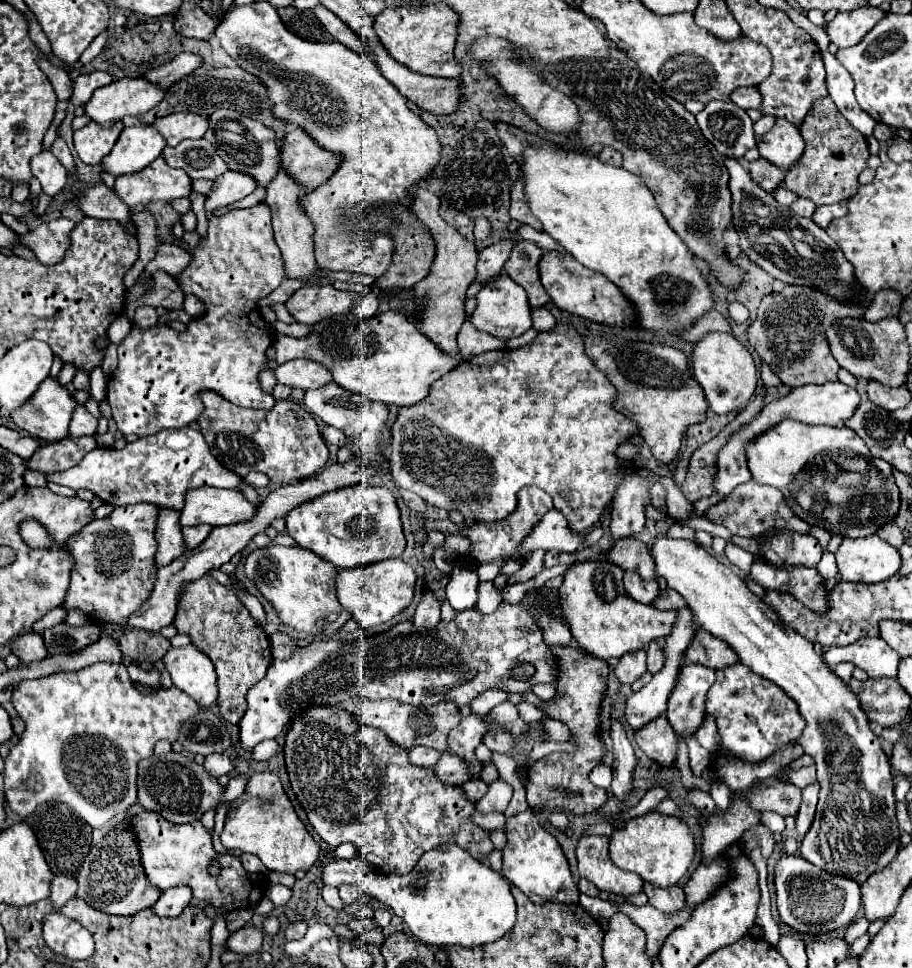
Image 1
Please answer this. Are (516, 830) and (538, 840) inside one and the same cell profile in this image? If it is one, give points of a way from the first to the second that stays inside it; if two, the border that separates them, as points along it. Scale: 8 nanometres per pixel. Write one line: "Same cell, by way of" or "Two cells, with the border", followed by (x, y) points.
Same cell, by way of (522, 854)

